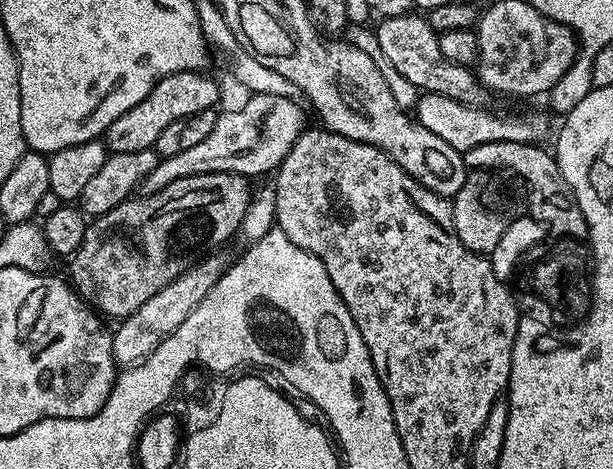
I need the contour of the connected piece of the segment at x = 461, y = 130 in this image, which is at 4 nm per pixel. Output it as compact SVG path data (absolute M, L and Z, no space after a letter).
M425 92L416 102L414 116L430 130L430 134L438 134L442 142L450 142L450 146L462 154L482 142L540 144L548 132L548 120L540 112L512 112L509 116L495 116L488 108L476 107L475 103L463 104L437 92Z

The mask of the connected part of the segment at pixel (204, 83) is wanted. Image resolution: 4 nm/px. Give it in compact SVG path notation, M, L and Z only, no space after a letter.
M201 70L199 72L179 72L162 78L162 82L158 82L154 86L154 90L150 90L150 94L146 94L146 98L142 98L142 102L138 102L138 106L126 110L126 114L122 114L122 118L118 118L108 127L108 131L104 133L102 139L109 153L130 154L130 150L151 148L155 145L158 134L162 134L162 130L166 130L166 126L170 126L170 122L178 122L178 118L198 114L198 110L216 108L219 105L220 88L207 76L208 74L207 71Z

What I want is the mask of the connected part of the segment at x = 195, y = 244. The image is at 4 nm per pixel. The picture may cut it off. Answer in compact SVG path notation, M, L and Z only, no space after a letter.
M234 173L198 174L196 177L178 178L178 182L170 182L166 190L158 190L158 194L153 196L124 200L114 206L114 210L95 217L87 225L80 248L70 257L72 287L105 317L125 318L134 314L148 298L174 282L205 254L211 253L215 244L237 235L248 204L254 197L253 189L248 189L248 184L245 177Z

